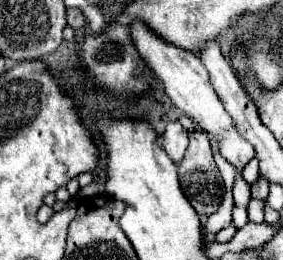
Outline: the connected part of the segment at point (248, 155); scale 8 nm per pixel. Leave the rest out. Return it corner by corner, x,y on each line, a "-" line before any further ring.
134,19
130,23
130,39
136,47
136,51
140,53
140,57
144,59
144,63
154,71
154,75
162,81
168,97
172,99
172,103
184,111
188,117
194,119
194,123
198,127
202,127
204,131
208,131
210,135
218,135
222,141
220,141
220,153
234,165
238,167
238,177
234,181
234,201
236,201
236,207
234,207
234,225
236,229
240,229
246,221
246,205
250,201
250,185
242,179
242,169
244,165
254,157
254,149
248,141
244,141
234,125
232,125
232,119
228,117
228,113
224,111
224,105
222,101
216,97
216,91
212,89
212,83
208,79
208,71
204,69
202,61
198,59
196,53
190,53
190,51
184,51
182,47
178,45
170,45
166,39
162,39
158,33
154,33
152,29
148,29
148,25
142,21
142,19

